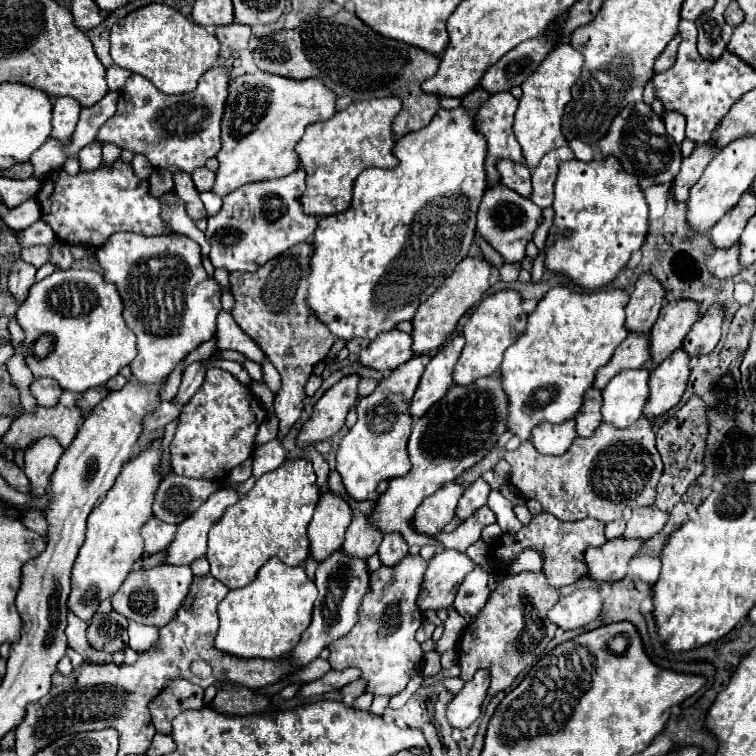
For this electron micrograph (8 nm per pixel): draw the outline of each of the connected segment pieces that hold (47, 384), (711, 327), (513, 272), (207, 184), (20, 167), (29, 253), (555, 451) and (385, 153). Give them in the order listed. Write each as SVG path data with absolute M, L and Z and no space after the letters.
M50 377L36 379L30 389L32 389L32 395L34 395L36 403L42 405L42 407L54 407L58 403L60 395L62 395L62 387Z
M712 305L708 315L704 315L702 319L698 319L694 323L694 327L688 331L688 335L684 337L682 349L688 351L690 357L700 357L700 355L708 355L714 351L716 343L720 341L720 327L722 327L722 305Z
M504 263L500 267L500 279L502 281L516 281L518 279L518 273L520 273L520 263Z
M198 167L194 173L192 173L192 179L194 179L194 185L196 189L202 193L202 191L210 191L210 187L214 185L214 173L206 167Z
M26 161L26 163L18 163L16 167L12 167L12 169L4 171L4 175L2 175L2 177L12 177L12 179L28 179L28 177L32 177L32 175L34 175L34 165L32 165L30 161Z
M32 245L32 247L26 247L22 249L22 259L36 265L36 267L42 267L44 263L48 263L48 251L52 249L52 245Z
M574 419L564 421L560 425L540 423L532 429L532 435L530 435L532 445L544 455L562 455L562 453L566 453L574 439L576 439Z
M398 97L356 101L332 119L312 123L306 129L302 141L296 145L300 167L306 171L306 189L300 199L306 215L322 217L342 213L350 207L354 179L364 169L392 169L398 165L398 159L392 155L392 119L400 109L402 103Z

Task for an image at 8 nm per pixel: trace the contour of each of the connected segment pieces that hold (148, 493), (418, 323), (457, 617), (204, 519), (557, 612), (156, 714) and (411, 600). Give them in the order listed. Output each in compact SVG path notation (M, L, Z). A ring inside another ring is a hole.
M160 441L152 443L152 447L148 447L144 453L132 457L122 467L114 487L88 517L86 541L80 547L80 553L72 567L72 591L68 597L68 609L86 623L96 613L100 601L112 597L120 589L128 573L134 569L134 563L142 557L144 541L140 537L140 527L152 517L152 497L158 483L162 481L158 473L160 457Z
M466 257L464 261L458 263L458 267L452 271L452 275L448 275L448 279L430 295L430 299L426 299L424 303L420 303L416 315L412 317L412 351L414 355L422 355L428 351L434 351L438 347L442 347L442 343L448 339L448 335L456 329L460 317L474 307L482 295L488 291L488 277L490 271L494 267L482 259L482 257Z
M448 609L448 615L450 617L444 623L444 635L434 645L436 653L444 653L448 649L454 649L458 639L460 639L460 635L462 635L462 631L464 631L464 627L466 627L466 619L456 609Z
M218 489L214 491L204 505L200 505L184 523L178 523L176 539L164 549L164 563L168 565L190 565L196 557L206 555L208 531L214 523L218 523L226 511L226 507L238 501L238 493L234 489Z
M578 589L566 597L560 597L560 601L548 611L548 619L564 631L580 629L588 623L592 623L602 609L602 597L598 589Z
M176 679L150 703L152 723L158 733L168 735L172 731L172 719L180 711L200 709L200 707L204 707L202 687L196 687L186 679Z
M406 555L396 567L380 567L378 571L374 571L370 575L370 589L368 595L364 595L362 605L360 605L360 619L358 623L352 627L352 631L332 643L328 643L326 649L330 649L330 657L328 663L332 669L336 671L344 671L348 667L356 667L360 669L360 679L366 681L366 691L372 695L396 695L400 693L406 683L410 681L410 677L414 677L416 673L420 673L420 663L422 663L422 649L420 643L416 641L416 631L422 625L422 613L416 605L416 597L420 591L420 583L426 571L426 561L416 555L410 557Z

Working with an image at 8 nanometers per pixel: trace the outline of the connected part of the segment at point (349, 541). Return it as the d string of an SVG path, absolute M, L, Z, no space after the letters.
M354 513L352 523L346 531L346 541L342 543L344 555L352 559L368 559L378 551L382 543L382 533L368 523L368 517L362 513Z

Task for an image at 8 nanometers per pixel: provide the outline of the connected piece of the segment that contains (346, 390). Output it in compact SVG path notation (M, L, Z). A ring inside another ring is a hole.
M348 375L346 379L330 387L314 403L314 411L310 419L304 421L296 437L298 447L308 447L312 443L330 439L334 433L340 431L340 427L346 421L348 409L358 401L358 393L356 393L358 381L360 381L358 375Z

